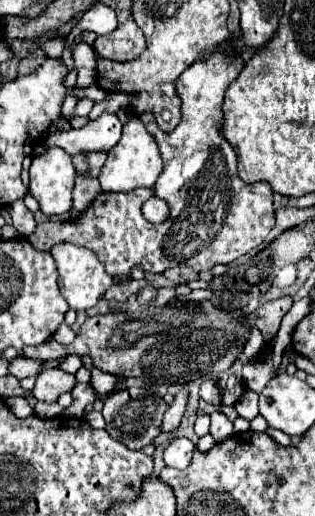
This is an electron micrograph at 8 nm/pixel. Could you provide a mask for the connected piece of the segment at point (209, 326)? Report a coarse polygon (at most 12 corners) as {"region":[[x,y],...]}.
{"region":[[292,299],[248,321],[208,301],[94,315],[68,347],[118,377],[206,377],[232,367],[254,325],[272,341]]}

